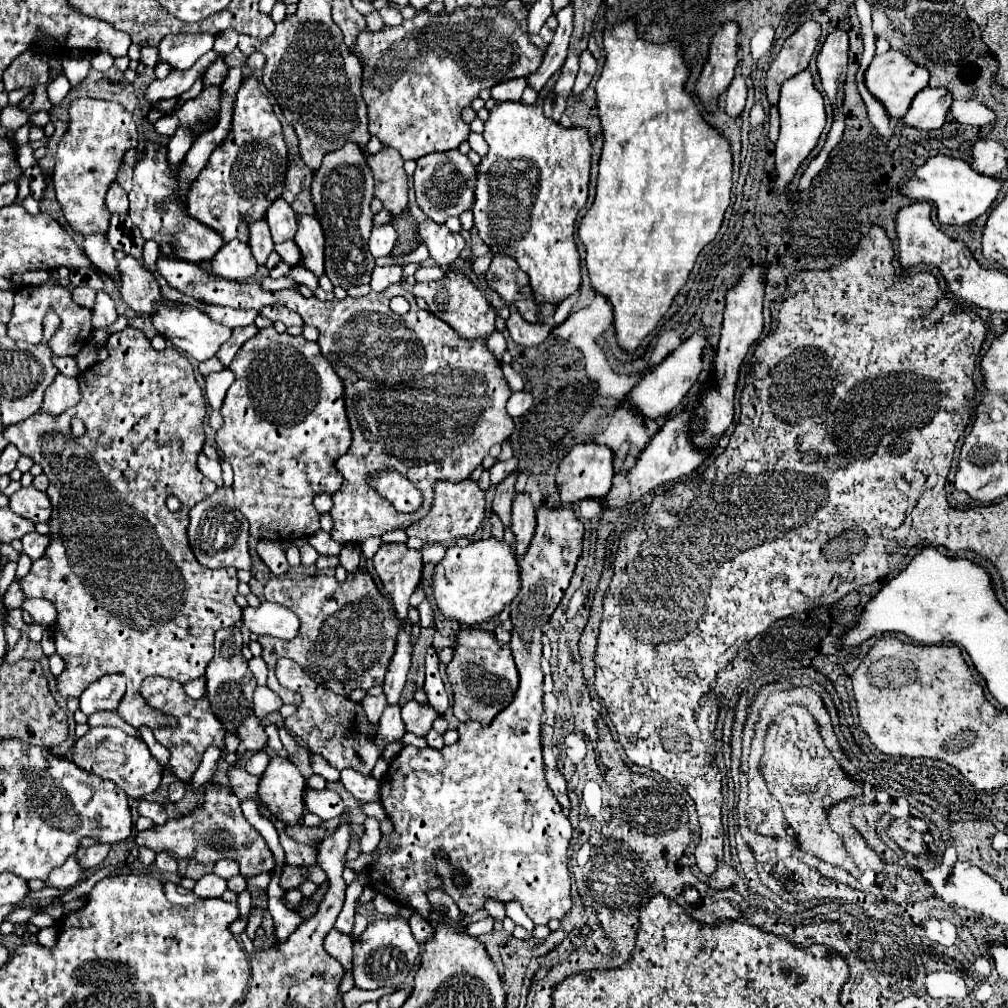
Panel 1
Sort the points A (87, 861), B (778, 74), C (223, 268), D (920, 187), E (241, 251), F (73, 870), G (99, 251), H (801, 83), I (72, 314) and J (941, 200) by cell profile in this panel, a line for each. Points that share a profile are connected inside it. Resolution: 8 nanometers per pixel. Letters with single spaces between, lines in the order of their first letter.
A
B
C E
D J
F
G
H
I

